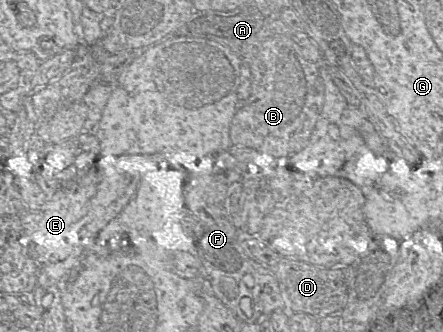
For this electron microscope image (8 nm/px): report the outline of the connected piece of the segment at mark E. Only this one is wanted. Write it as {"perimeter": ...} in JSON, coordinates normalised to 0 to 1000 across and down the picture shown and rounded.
{"perimeter":[[[289,464],[273,470],[226,473],[217,494],[165,560],[144,572],[126,572],[115,599],[88,630],[43,651],[45,672],[63,729],[68,771],[84,795],[84,858],[111,867],[144,837],[208,747],[223,699],[271,639],[307,587],[316,551],[330,521],[377,512],[384,497],[363,464]]]}

